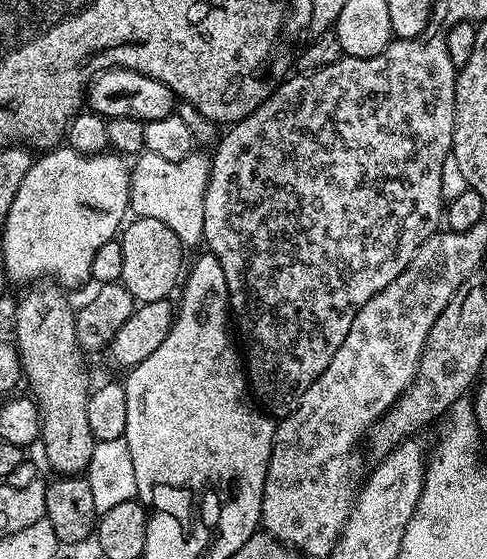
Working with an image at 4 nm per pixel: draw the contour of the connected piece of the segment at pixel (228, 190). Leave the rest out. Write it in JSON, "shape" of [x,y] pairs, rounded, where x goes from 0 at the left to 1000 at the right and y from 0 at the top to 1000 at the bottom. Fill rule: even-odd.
{"shape":[[[877,50],[858,66],[809,70],[786,91],[778,91],[778,98],[704,98],[688,113],[649,123],[645,131],[618,131],[581,147],[563,166],[559,161],[546,172],[532,193],[509,202],[499,215],[468,225],[444,254],[446,268],[433,274],[429,326],[417,363],[417,431],[427,451],[450,463],[450,478],[458,478],[458,499],[466,499],[470,549],[485,587],[487,581],[495,587],[495,603],[503,608],[499,646],[507,655],[509,687],[524,710],[528,701],[526,716],[563,748],[589,746],[606,735],[630,692],[655,678],[671,649],[680,649],[688,628],[704,621],[704,606],[713,606],[713,592],[721,592],[721,578],[729,578],[733,558],[770,528],[778,528],[795,506],[811,501],[844,470],[864,436],[908,408],[910,292],[924,281],[930,265],[938,123],[926,113],[926,98],[918,98],[912,64],[897,63],[889,73],[889,57],[887,50]]]}

